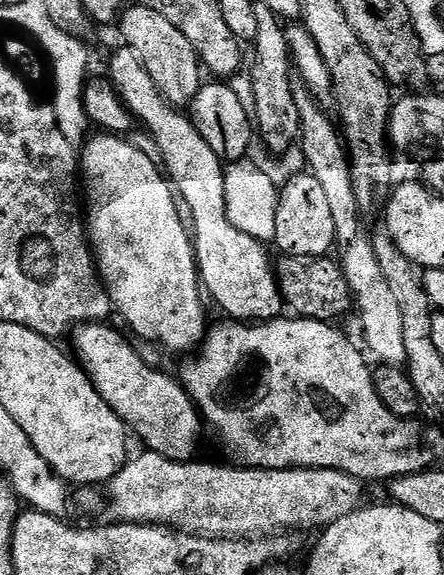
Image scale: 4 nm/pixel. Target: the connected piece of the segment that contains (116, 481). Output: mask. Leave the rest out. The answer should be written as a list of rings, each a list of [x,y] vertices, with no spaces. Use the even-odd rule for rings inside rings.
[[[143,453],[138,455],[137,458],[136,455],[129,457],[123,468],[112,477],[106,486],[109,496],[112,497],[112,510],[116,513],[115,517],[121,522],[159,524],[179,528],[190,534],[207,534],[210,538],[250,538],[253,536],[271,536],[277,532],[292,532],[297,529],[295,526],[320,526],[319,528],[327,528],[332,522],[337,522],[342,516],[361,509],[362,503],[365,501],[365,499],[363,500],[365,487],[360,479],[350,476],[341,470],[253,470],[251,468],[241,468],[236,464],[215,466],[212,462],[200,462],[201,460],[175,462],[161,454]]]

